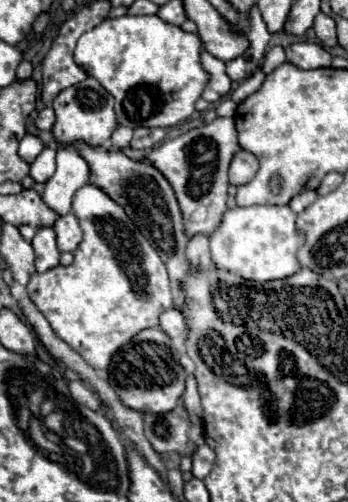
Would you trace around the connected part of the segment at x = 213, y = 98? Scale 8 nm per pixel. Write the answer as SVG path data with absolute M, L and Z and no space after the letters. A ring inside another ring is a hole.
M208 51L202 53L202 61L204 61L204 69L208 69L210 73L210 83L208 89L204 89L202 97L208 103L218 103L232 91L232 79L226 75L226 63L212 57Z

